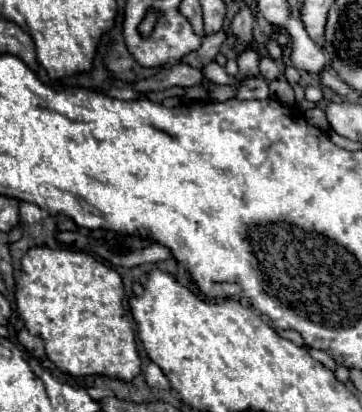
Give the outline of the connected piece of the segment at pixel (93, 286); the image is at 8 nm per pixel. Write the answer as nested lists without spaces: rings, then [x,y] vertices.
[[[30,248],[24,258],[22,258],[22,272],[20,278],[16,282],[16,306],[18,306],[18,314],[22,316],[26,328],[30,334],[42,336],[44,346],[46,346],[46,356],[58,366],[58,370],[74,376],[74,378],[82,378],[82,376],[106,376],[106,378],[116,378],[116,380],[124,380],[124,382],[132,382],[138,374],[140,374],[140,356],[136,350],[136,340],[134,340],[134,330],[130,326],[130,318],[126,316],[124,304],[124,282],[120,278],[120,274],[114,268],[108,268],[106,264],[98,262],[94,256],[86,254],[86,252],[76,252],[76,250],[68,250],[68,248]]]

